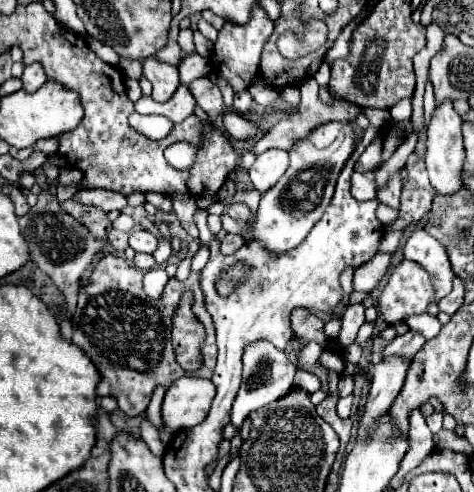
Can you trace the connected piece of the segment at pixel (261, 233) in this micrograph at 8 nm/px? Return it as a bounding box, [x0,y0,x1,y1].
[222,121,356,255]

